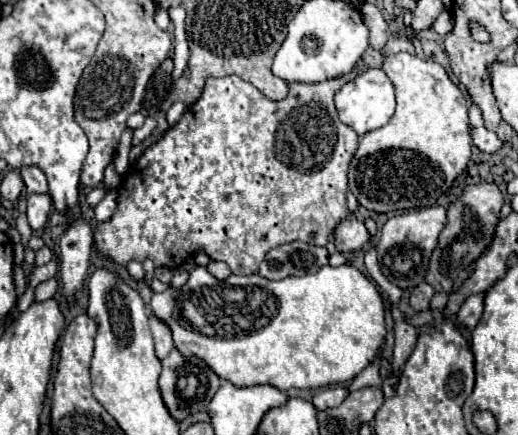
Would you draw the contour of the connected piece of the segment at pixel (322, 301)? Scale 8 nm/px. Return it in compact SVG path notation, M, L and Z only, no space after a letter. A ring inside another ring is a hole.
M325 265L325 267L321 267L321 271L317 271L317 273L313 273L313 275L289 277L289 279L281 279L281 281L269 281L269 279L265 279L265 277L261 277L261 275L231 275L231 277L225 279L225 281L217 281L217 279L215 279L213 275L209 275L209 271L205 269L205 279L203 279L205 289L213 289L213 291L221 297L219 301L227 301L227 303L219 303L219 305L223 305L223 311L217 311L215 317L213 317L213 321L211 321L211 317L209 317L207 325L201 327L201 329L197 329L191 321L187 321L187 319L181 315L181 309L183 309L181 305L183 305L185 293L189 293L191 289L195 289L195 283L197 283L197 289L203 287L201 281L197 279L197 273L199 273L199 271L201 271L201 269L197 269L197 271L191 275L191 281L189 281L181 291L179 291L179 289L175 291L173 287L169 287L169 289L165 289L163 293L153 293L153 295L151 295L149 309L151 309L151 313L153 313L157 319L161 319L161 321L171 329L175 349L181 351L181 355L193 355L193 357L205 361L205 363L219 375L219 379L227 379L227 381L231 381L235 387L273 385L273 387L277 387L277 389L281 389L281 391L287 391L287 389L319 389L319 387L339 385L339 383L343 385L343 383L349 383L353 377L357 377L357 375L373 361L377 349L379 349L379 347L383 345L383 341L385 341L385 333L387 333L387 331L385 331L385 311L383 311L381 295L377 293L375 285L373 285L361 271L357 271L353 265L341 265L341 267Z

